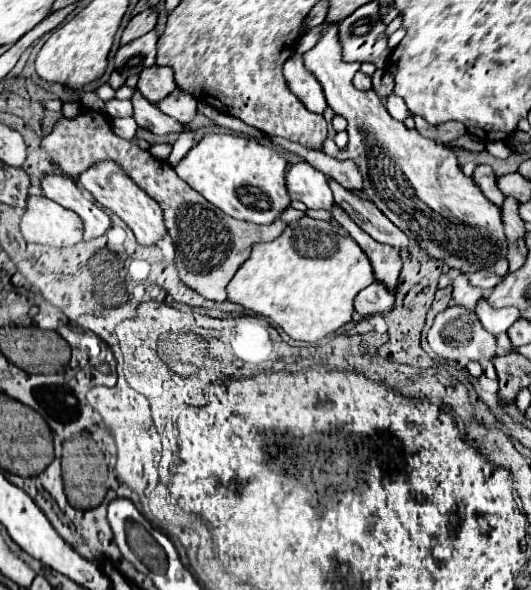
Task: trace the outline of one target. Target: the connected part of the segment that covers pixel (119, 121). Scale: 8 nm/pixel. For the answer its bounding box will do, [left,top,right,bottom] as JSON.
[110,117,138,140]

